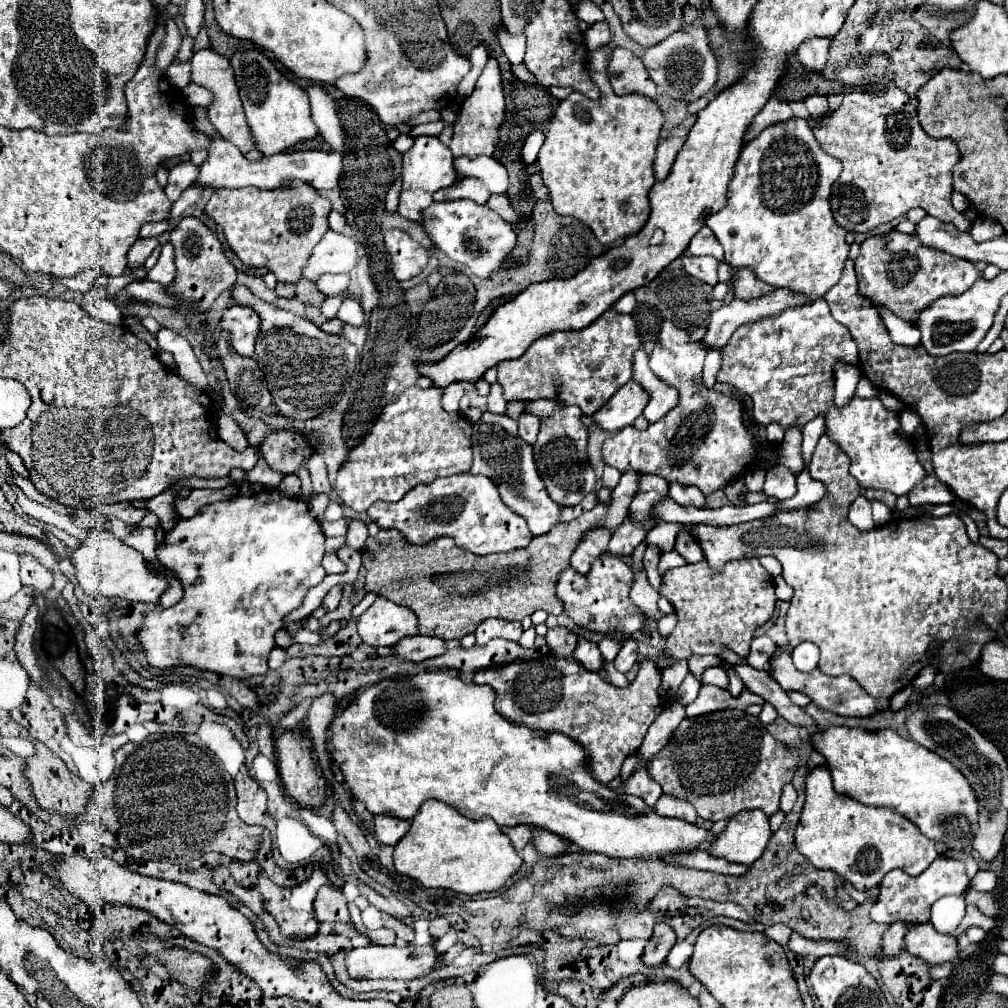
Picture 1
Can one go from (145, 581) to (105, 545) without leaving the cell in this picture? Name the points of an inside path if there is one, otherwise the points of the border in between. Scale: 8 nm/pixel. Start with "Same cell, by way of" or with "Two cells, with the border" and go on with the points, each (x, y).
Same cell, by way of (126, 565)

